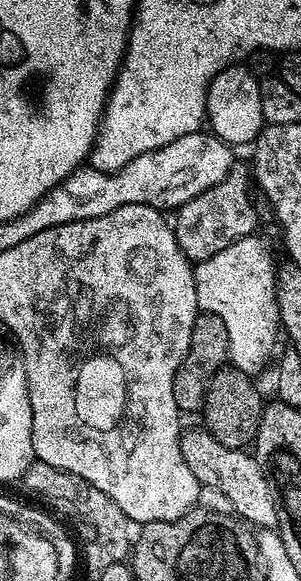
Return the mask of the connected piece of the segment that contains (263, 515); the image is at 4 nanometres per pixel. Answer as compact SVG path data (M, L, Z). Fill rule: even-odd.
M205 428L185 429L180 436L180 449L190 472L194 472L201 487L222 492L222 496L230 500L233 511L245 523L253 527L264 526L260 528L276 526L276 505L274 496L270 496L270 484L266 484L266 476L262 468L247 449L226 447Z

